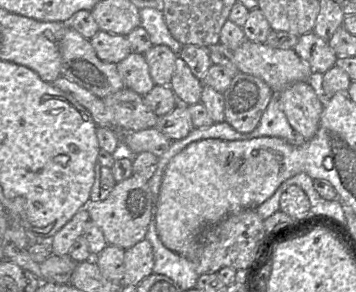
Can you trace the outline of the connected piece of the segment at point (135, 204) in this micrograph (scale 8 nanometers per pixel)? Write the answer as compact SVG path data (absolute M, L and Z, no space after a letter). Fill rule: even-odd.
M132 174L129 178L115 184L106 199L88 203L86 206L90 220L102 231L109 245L123 250L133 247L145 239L152 215L152 194L148 180L141 175Z

